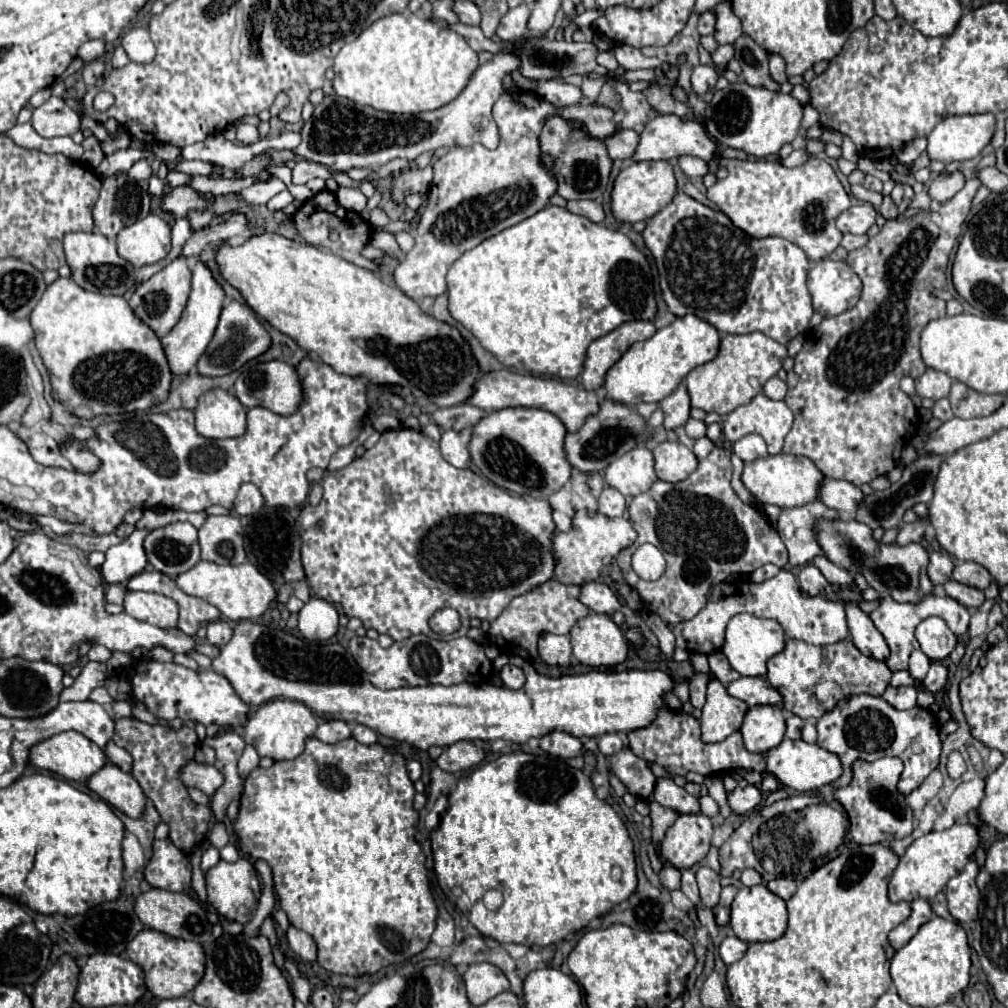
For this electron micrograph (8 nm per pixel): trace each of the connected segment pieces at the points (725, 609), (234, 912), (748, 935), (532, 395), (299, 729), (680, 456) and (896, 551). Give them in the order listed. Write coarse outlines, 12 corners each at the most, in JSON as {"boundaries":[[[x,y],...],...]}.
{"boundaries":[[[776,577],[718,583],[694,619],[668,623],[676,647],[710,655],[738,613],[776,619],[786,637],[848,637],[844,603]],[[250,859],[206,871],[208,903],[246,925],[260,879]],[[766,885],[740,887],[730,927],[746,941],[774,941],[786,903]],[[508,369],[482,375],[468,399],[484,411],[536,407],[570,433],[598,397],[558,379]],[[274,699],[248,719],[244,741],[260,757],[302,753],[316,717],[304,703]],[[680,441],[654,449],[656,475],[684,481],[698,465],[692,449]],[[816,521],[838,567],[880,595],[918,603],[934,585],[920,543],[880,545],[872,529]]]}

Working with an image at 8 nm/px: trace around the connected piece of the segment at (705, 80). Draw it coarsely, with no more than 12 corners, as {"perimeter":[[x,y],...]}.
{"perimeter":[[696,65],[692,89],[704,95],[716,85],[718,73],[710,65]]}

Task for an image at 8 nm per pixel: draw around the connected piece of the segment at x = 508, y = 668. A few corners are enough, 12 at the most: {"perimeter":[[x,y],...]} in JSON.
{"perimeter":[[504,665],[500,671],[504,685],[522,689],[524,671],[516,665]]}

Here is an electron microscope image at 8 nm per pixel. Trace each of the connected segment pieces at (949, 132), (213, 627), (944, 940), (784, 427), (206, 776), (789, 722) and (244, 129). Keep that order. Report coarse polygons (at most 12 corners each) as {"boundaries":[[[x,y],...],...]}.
{"boundaries":[[[992,113],[946,117],[928,135],[942,163],[974,159],[990,143]],[[228,621],[208,623],[208,643],[222,647],[232,637]],[[934,917],[890,961],[898,995],[938,1007],[968,987],[970,947]],[[764,393],[722,423],[728,441],[756,433],[782,451],[794,415]],[[190,761],[182,769],[186,787],[196,787],[208,797],[224,783],[214,765]],[[800,717],[786,719],[786,737],[800,739],[804,721]],[[240,125],[236,139],[244,143],[258,141],[254,125]]]}

